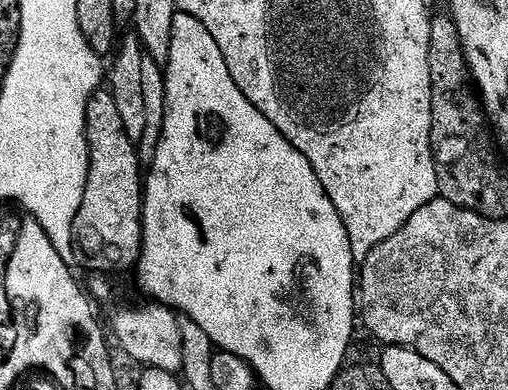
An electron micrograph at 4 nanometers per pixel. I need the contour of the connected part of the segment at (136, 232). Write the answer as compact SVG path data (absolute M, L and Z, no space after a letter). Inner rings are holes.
M110 90L94 92L87 103L87 149L91 151L91 161L81 210L77 210L75 219L76 249L87 255L87 264L95 274L134 269L143 246L145 176L139 173L136 141L129 138Z

